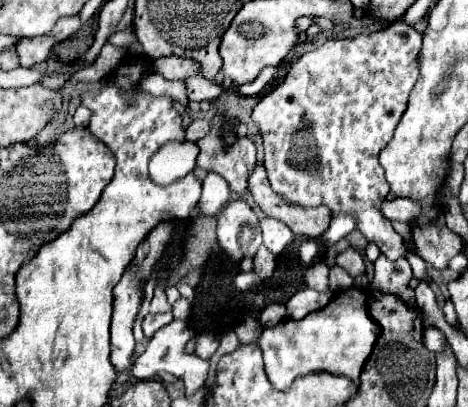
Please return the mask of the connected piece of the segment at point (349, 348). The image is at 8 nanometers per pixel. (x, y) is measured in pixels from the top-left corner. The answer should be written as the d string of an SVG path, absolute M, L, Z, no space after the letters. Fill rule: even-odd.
M348 288L338 292L326 308L304 316L304 320L288 318L278 326L264 330L258 346L264 352L264 366L270 384L276 390L288 390L296 378L308 372L332 372L358 380L378 334L380 326L368 316L368 292Z

